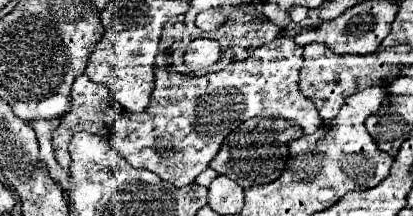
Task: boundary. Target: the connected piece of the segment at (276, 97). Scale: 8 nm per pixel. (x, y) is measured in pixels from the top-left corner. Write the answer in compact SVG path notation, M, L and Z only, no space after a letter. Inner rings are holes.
M280 34L254 50L246 60L233 62L220 72L186 76L156 70L150 106L142 114L124 114L116 122L116 132L110 138L112 146L134 168L150 170L176 188L182 188L192 184L208 168L222 140L248 118L284 118L298 124L304 134L312 134L322 124L322 118L318 116L316 104L300 92L300 66L302 46L290 36Z

